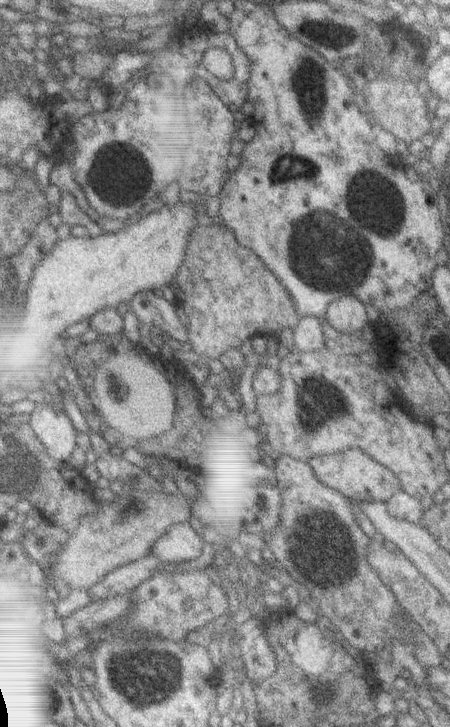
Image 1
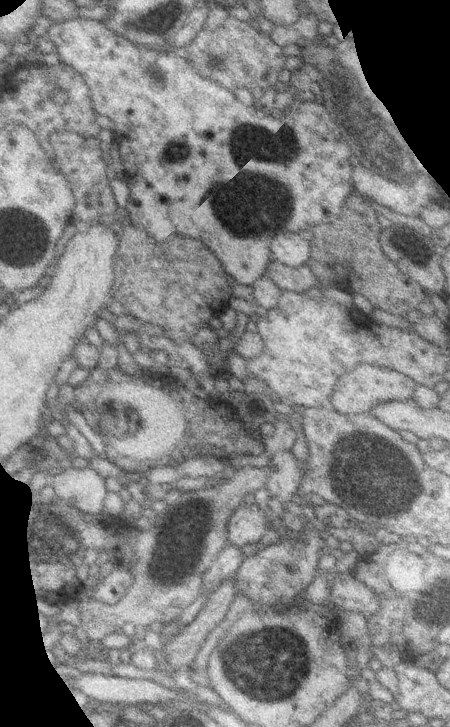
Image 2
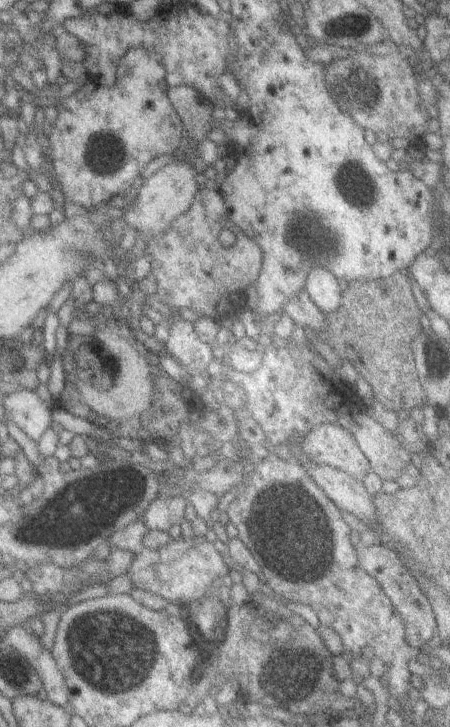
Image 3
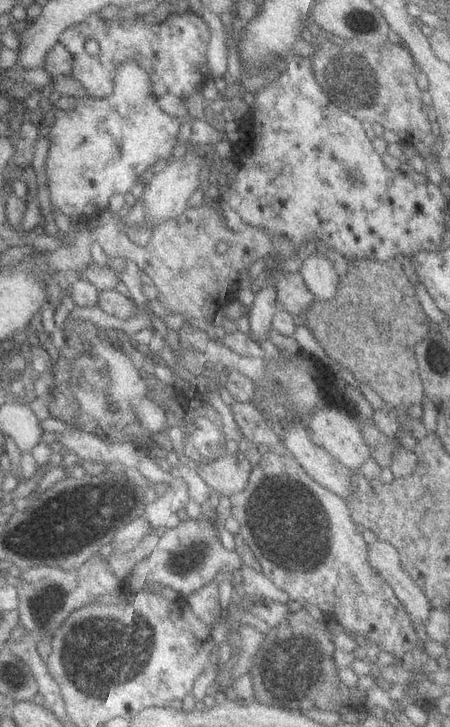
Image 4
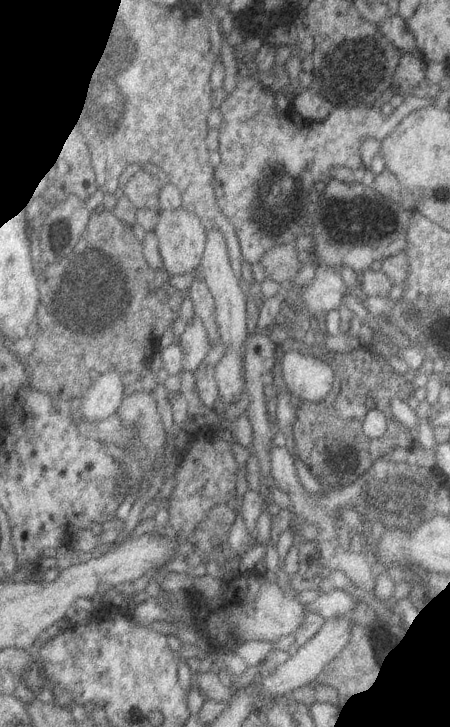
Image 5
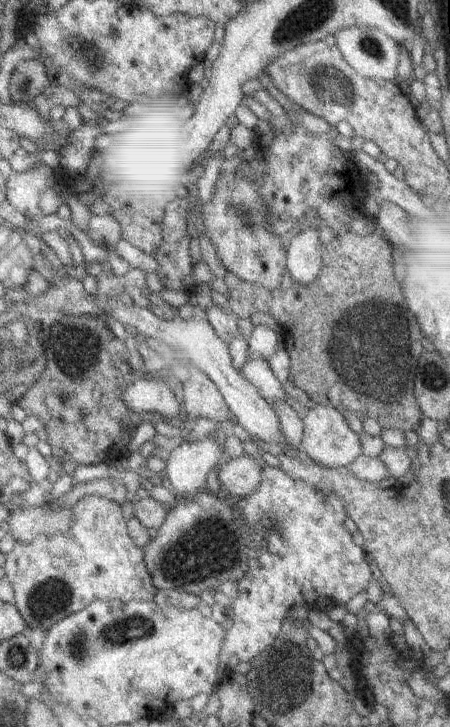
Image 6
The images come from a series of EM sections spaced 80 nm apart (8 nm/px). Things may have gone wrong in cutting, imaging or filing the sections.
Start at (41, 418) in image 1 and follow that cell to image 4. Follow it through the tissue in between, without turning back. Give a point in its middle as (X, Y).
(18, 421)

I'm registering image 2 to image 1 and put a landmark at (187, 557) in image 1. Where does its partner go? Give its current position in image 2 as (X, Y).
(257, 539)

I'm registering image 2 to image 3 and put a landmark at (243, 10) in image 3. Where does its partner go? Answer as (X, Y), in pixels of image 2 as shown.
(71, 49)

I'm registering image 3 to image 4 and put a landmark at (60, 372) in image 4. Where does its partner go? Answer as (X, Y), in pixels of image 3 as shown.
(62, 365)

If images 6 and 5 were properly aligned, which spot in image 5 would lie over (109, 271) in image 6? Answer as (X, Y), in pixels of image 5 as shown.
(268, 505)

